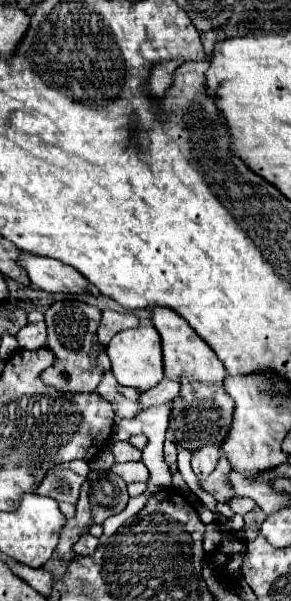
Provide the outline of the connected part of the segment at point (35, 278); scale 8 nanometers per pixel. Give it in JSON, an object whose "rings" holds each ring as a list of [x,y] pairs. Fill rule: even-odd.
{"rings":[[[22,252],[18,262],[26,268],[34,288],[40,288],[50,294],[56,294],[56,292],[88,294],[88,292],[92,292],[88,280],[76,268],[66,266],[60,260],[32,256],[32,254]]]}

